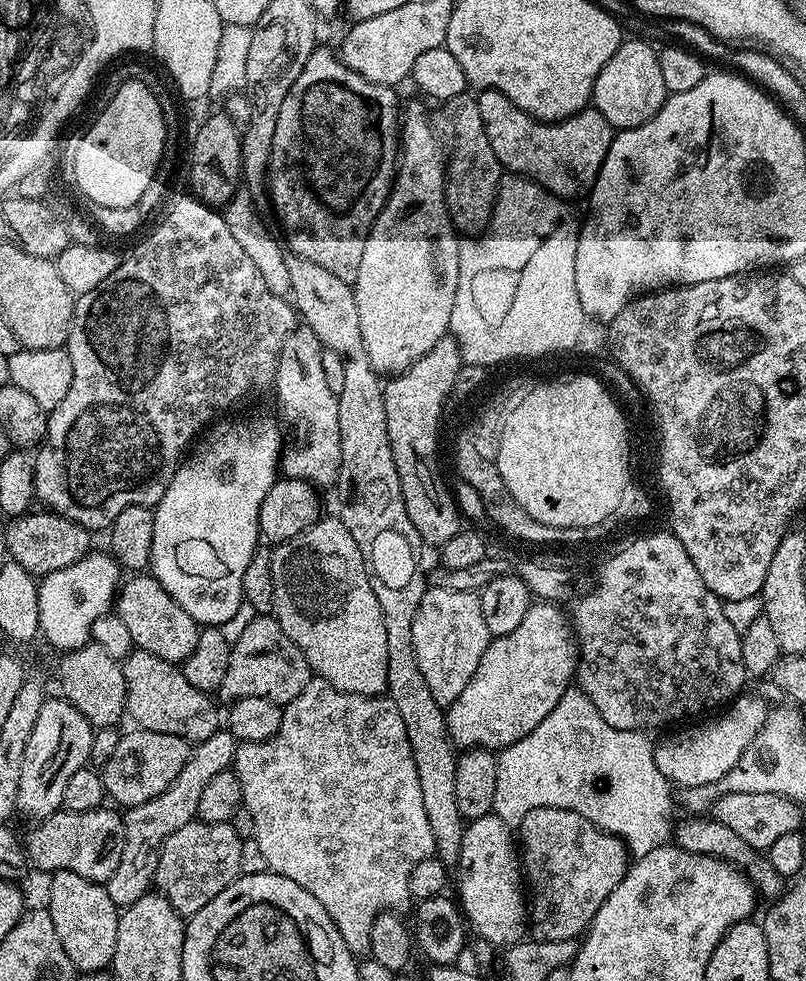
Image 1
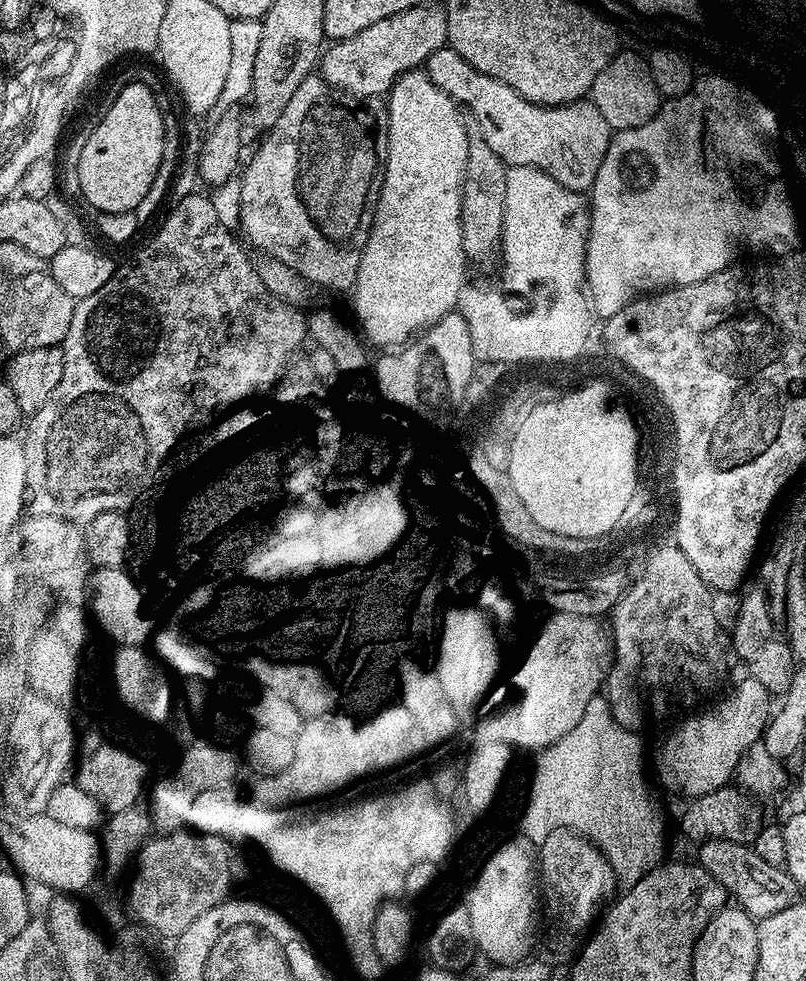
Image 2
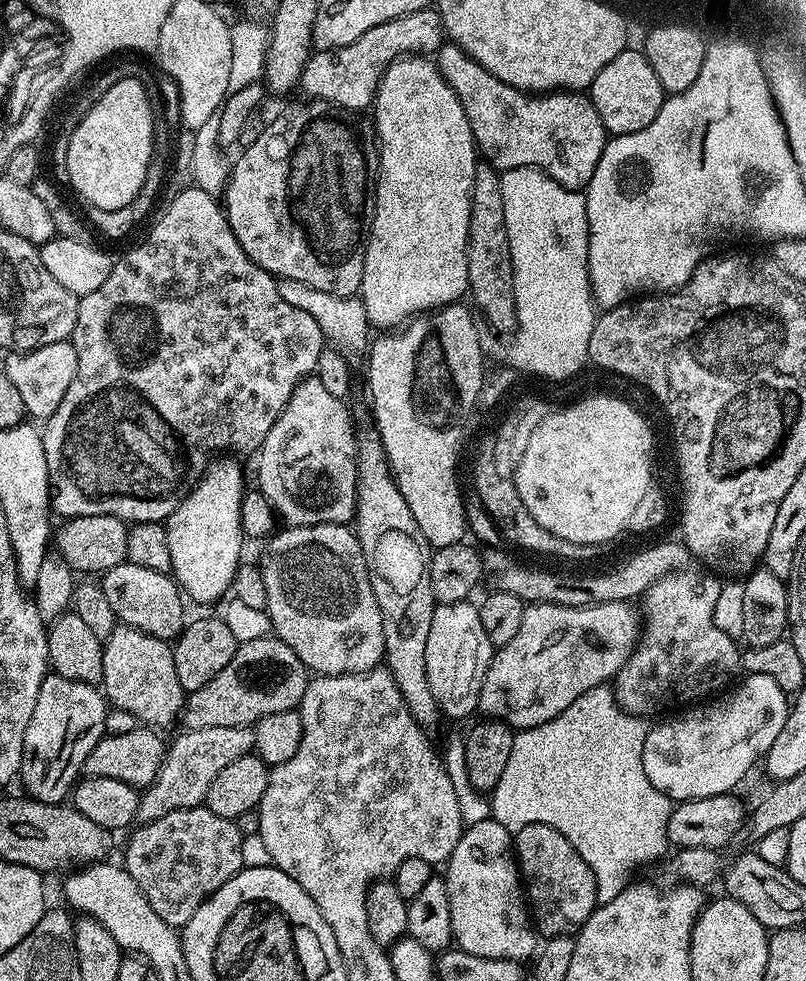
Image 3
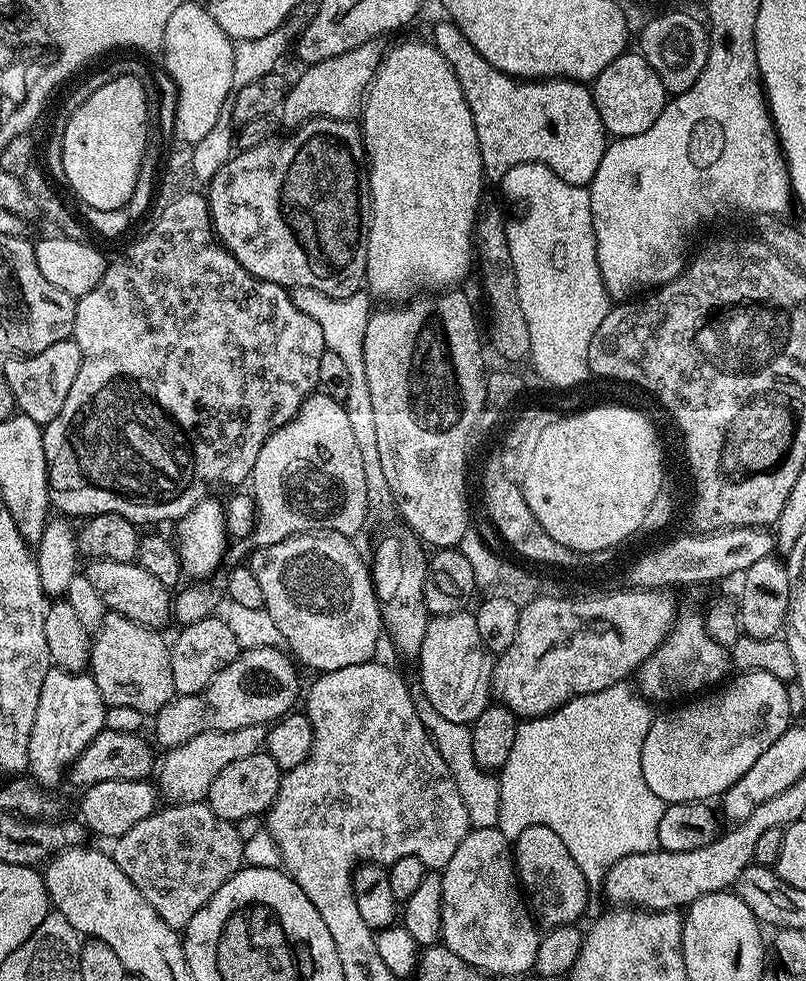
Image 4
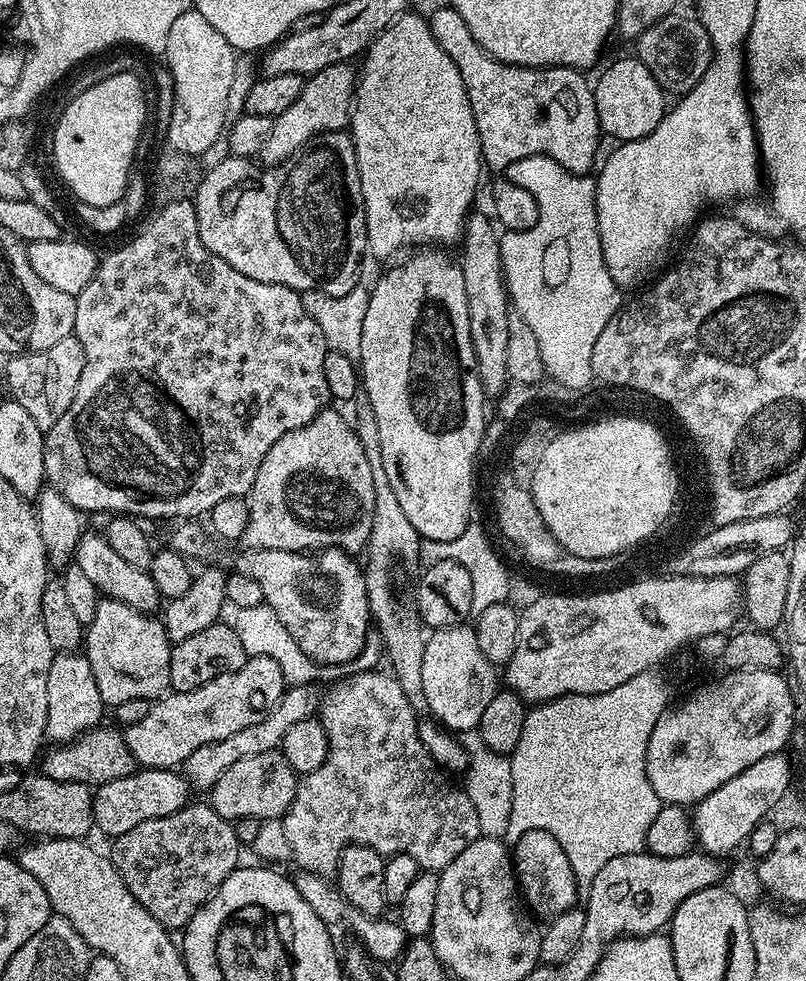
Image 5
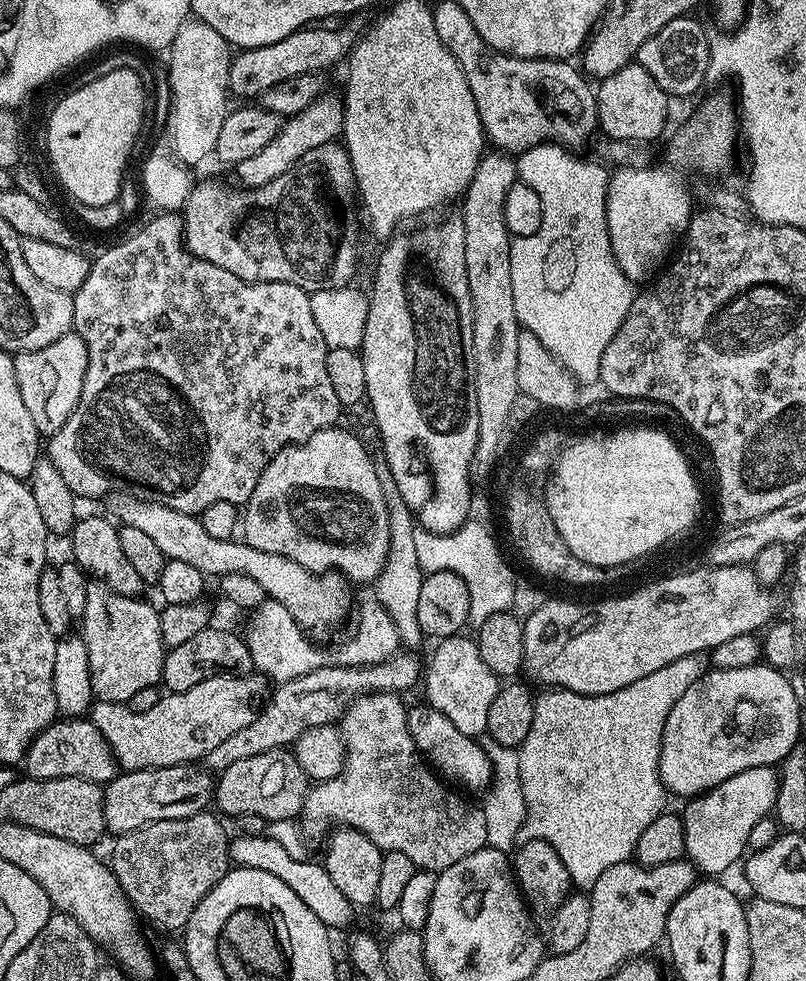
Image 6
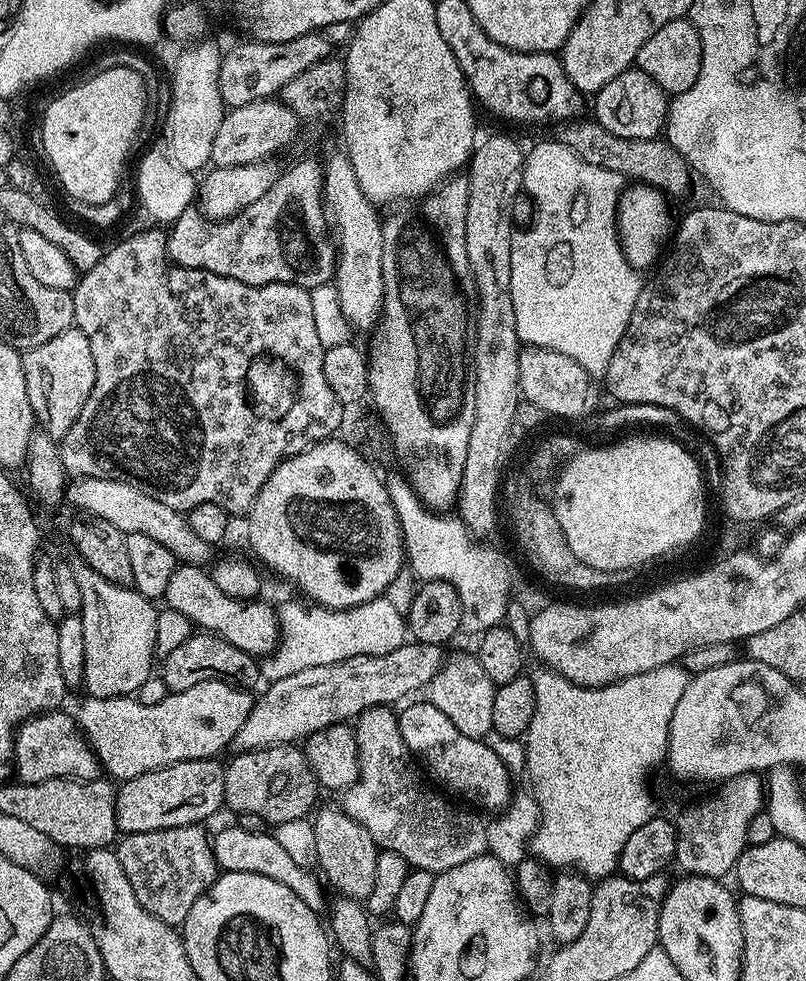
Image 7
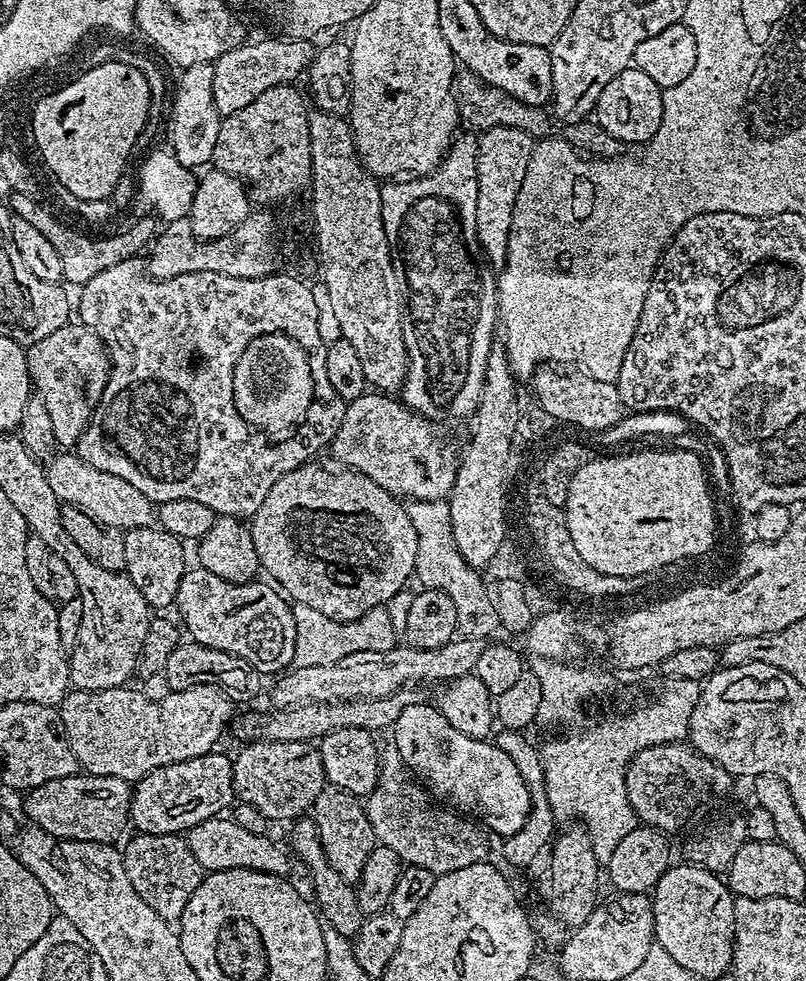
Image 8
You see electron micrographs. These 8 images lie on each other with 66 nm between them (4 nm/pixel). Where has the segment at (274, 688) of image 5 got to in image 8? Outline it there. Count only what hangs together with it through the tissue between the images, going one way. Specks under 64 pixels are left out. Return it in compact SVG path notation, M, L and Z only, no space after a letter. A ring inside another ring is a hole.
M215 684L206 686L190 686L190 690L172 691L160 702L152 702L146 698L139 687L125 686L110 690L94 690L82 692L69 691L58 711L64 723L64 738L81 769L90 776L113 776L129 782L140 780L159 768L165 768L178 762L186 762L190 758L198 758L202 754L213 751L224 732L224 727L231 725L232 704L229 693Z

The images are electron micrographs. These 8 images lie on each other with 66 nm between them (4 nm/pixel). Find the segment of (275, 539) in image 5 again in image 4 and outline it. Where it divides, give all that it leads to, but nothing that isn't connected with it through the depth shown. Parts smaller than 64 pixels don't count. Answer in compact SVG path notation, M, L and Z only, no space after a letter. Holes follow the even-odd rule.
M319 390L308 396L298 414L294 414L290 422L275 428L266 438L262 450L258 450L250 477L250 491L256 499L256 525L250 537L256 548L265 548L303 532L324 532L352 538L355 532L362 531L364 523L370 519L366 475L361 451L343 403Z

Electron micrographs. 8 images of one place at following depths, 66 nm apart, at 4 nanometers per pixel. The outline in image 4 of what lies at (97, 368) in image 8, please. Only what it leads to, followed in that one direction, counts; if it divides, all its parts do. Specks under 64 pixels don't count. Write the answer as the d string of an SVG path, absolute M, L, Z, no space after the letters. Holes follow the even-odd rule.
M69 338L54 342L54 346L46 346L46 350L32 356L8 358L3 363L2 371L6 374L6 382L10 382L17 409L43 426L58 418L58 410L62 410L62 402L66 402L66 394L70 394L70 386L74 386L74 378L78 378L80 351L75 339Z

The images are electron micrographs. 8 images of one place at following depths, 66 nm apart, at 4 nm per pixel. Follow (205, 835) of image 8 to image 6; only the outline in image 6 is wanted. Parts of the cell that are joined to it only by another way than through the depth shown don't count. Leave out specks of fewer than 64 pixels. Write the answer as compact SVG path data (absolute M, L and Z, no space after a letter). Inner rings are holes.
M233 835L228 845L228 859L237 868L266 870L266 874L274 874L274 878L282 878L282 882L286 882L286 886L290 886L290 890L294 890L294 894L298 894L298 898L302 898L302 902L306 902L306 906L310 906L310 910L318 914L320 921L329 930L336 930L336 927L344 920L344 911L349 911L348 899L342 894L342 890L338 890L338 886L334 886L323 863L312 864L311 859L299 861L290 858L279 843L267 835Z

